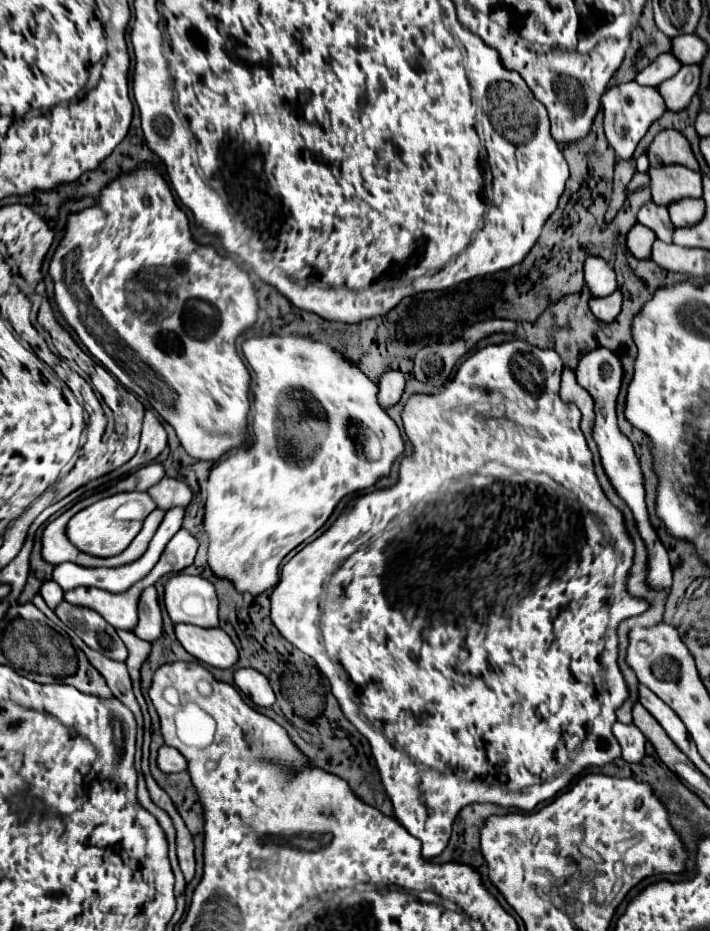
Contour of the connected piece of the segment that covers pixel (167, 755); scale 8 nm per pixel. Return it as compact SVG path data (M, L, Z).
M163 745L159 749L157 765L163 773L183 773L183 771L187 771L187 761L183 759L183 755L169 745Z

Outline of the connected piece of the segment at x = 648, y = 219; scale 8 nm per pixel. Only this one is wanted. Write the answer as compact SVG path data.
M647 203L637 213L637 221L641 225L653 229L657 239L661 239L665 243L673 243L673 231L675 231L675 227L671 227L671 219L669 219L667 207L661 207L657 203Z

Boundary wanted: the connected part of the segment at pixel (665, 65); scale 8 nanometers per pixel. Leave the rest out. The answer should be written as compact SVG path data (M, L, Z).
M667 51L667 53L663 53L663 55L659 55L651 65L647 65L647 67L635 77L635 81L641 83L641 85L657 87L657 85L661 85L665 79L673 77L679 69L681 69L679 59L675 59L675 55L671 55L671 53Z

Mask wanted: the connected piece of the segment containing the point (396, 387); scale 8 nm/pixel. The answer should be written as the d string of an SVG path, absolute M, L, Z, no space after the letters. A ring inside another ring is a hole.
M389 371L389 373L385 373L379 379L379 391L377 391L379 405L383 409L393 407L401 399L403 387L405 387L405 377L403 377L401 371Z

